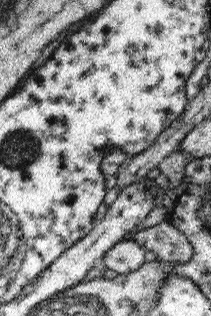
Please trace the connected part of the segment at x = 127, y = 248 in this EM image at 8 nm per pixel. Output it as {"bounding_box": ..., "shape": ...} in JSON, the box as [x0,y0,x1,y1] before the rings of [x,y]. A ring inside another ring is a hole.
{"bounding_box":[103,236,148,275],"shape":[[[132,236],[107,250],[103,256],[103,265],[120,275],[137,270],[147,260],[148,252]]]}

